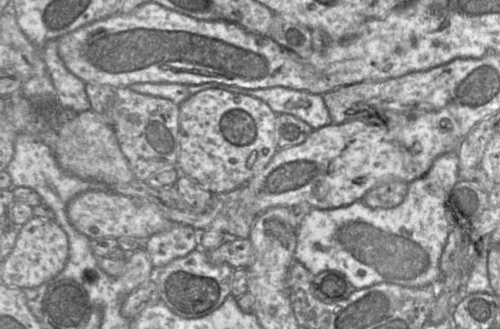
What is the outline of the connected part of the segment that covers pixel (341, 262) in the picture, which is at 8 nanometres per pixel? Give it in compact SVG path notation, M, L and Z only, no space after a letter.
M450 151L438 156L425 175L408 184L406 196L403 201L394 208L370 208L362 201L355 201L347 206L341 206L333 209L312 208L311 211L308 212L302 219L297 228L297 243L294 260L302 263L312 276L325 270L338 271L346 276L355 290L366 288L378 283L391 283L404 287L415 288L437 285L441 280L440 257L449 234L449 224L447 220L445 220L445 207L448 205L449 194L458 180L459 156L457 151Z

